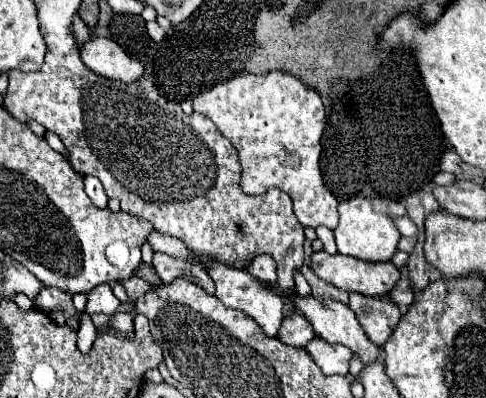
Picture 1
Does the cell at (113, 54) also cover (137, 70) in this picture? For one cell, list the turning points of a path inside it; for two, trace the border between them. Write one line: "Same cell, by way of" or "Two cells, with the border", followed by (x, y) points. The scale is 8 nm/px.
Same cell, by way of (125, 64)

